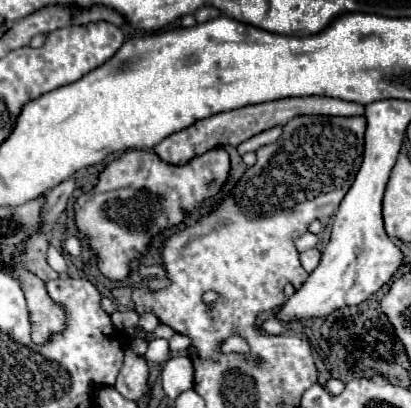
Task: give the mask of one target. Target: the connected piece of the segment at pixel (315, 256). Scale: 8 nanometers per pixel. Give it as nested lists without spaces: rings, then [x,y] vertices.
[[[313,247],[313,249],[307,249],[307,251],[303,251],[303,253],[299,253],[299,259],[301,259],[301,265],[303,265],[303,269],[307,271],[307,273],[311,273],[317,265],[319,265],[319,261],[321,261],[321,251],[317,249],[317,247]]]

